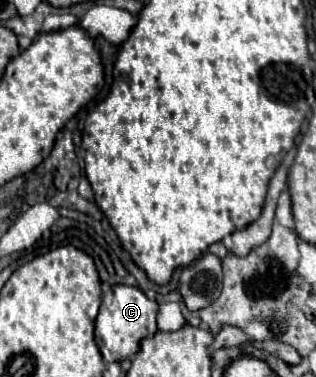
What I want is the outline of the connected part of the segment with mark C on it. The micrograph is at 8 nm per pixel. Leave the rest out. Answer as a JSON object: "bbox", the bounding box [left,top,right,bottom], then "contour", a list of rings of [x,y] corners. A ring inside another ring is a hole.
{"bbox":[96,285,158,361],"contour":[[[112,285],[110,293],[102,295],[100,313],[96,317],[96,345],[104,357],[104,361],[122,361],[134,355],[140,347],[140,339],[150,337],[158,331],[156,327],[158,303],[148,299],[138,287],[128,285]]]}

